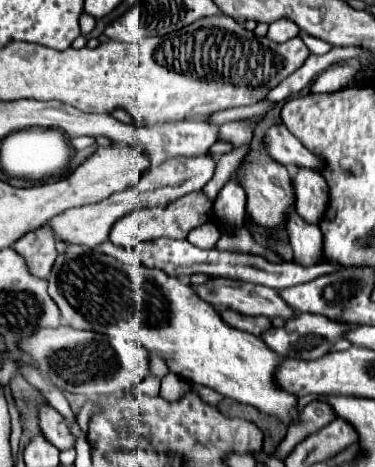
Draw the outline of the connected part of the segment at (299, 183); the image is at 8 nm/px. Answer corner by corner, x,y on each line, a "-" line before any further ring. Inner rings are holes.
298,167
298,173
292,179
292,187
296,197
296,213
310,223
318,223
326,213
326,203
330,199
322,175
318,175
318,171

